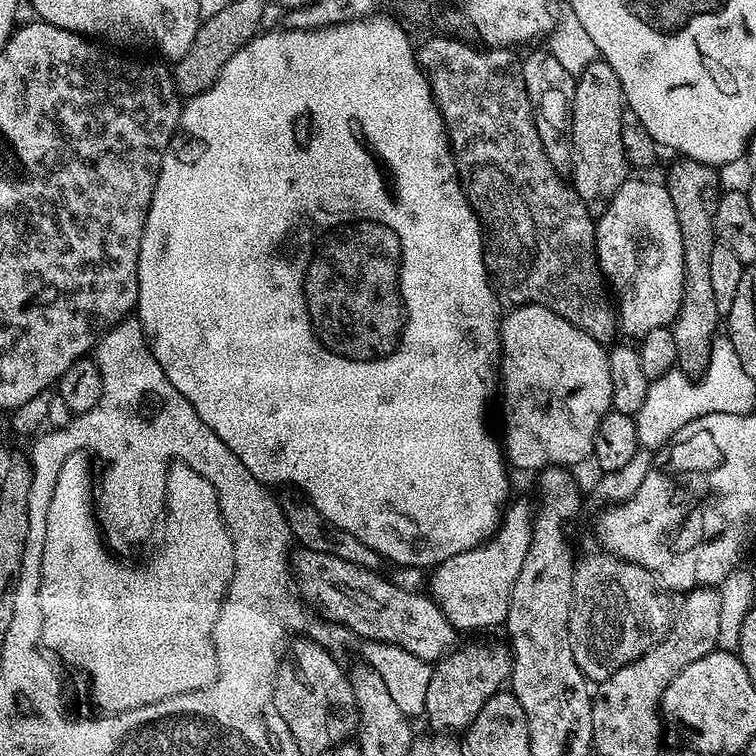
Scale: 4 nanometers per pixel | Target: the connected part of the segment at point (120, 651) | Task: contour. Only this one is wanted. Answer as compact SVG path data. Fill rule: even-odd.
M75 452L74 454L70 454L70 458L66 458L66 462L62 462L62 470L58 470L58 478L54 482L54 490L52 491L52 497L50 498L50 510L46 510L46 542L42 546L42 570L40 571L40 589L38 590L38 606L42 610L41 645L43 645L49 653L57 652L70 667L77 668L78 671L85 672L85 674L88 675L88 684L92 687L92 700L100 707L99 711L104 714L115 714L117 712L125 712L126 710L134 710L135 708L141 708L142 706L150 706L154 702L162 702L166 698L174 698L178 694L190 694L191 692L197 692L203 688L209 688L210 685L216 681L216 675L218 674L218 654L214 650L214 622L218 622L218 614L224 605L224 599L226 598L228 587L230 586L230 578L234 578L234 542L232 541L230 530L222 518L220 496L214 490L214 486L210 481L206 478L202 478L200 473L195 472L189 464L181 464L179 462L169 463L168 477L166 478L166 494L164 495L164 510L166 515L162 520L162 528L164 524L164 545L161 546L160 553L158 553L149 564L144 564L141 568L131 568L130 565L123 564L123 562L120 561L123 559L113 555L108 545L104 542L99 524L96 523L96 513L94 511L94 468L92 472L92 464L88 460L91 460L89 453Z

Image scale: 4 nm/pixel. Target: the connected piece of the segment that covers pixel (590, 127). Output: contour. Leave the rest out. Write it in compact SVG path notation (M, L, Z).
M597 58L576 81L572 103L574 158L570 183L589 212L599 214L629 179L630 165L622 150L622 114L626 110L624 91L618 74L603 58Z

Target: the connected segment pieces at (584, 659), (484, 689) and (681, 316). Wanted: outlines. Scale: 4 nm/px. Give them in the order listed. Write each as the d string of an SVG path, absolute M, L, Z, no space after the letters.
M596 550L593 556L584 556L581 560L579 557L572 570L572 613L568 623L578 670L582 670L590 682L599 682L610 678L610 674L618 674L622 666L630 666L630 662L642 658L642 654L658 646L672 628L674 604L672 608L671 598L653 573L628 560L620 560L611 552Z
M457 647L432 668L430 686L426 686L424 716L436 734L463 733L474 722L478 710L495 692L509 683L513 655L504 648Z
M681 157L668 170L664 185L674 203L678 226L682 235L683 250L683 296L679 312L672 323L674 342L678 347L677 367L691 376L704 372L709 364L710 350L718 335L718 319L722 314L715 305L711 285L710 255L717 244L714 215L721 198L720 180L711 165Z

